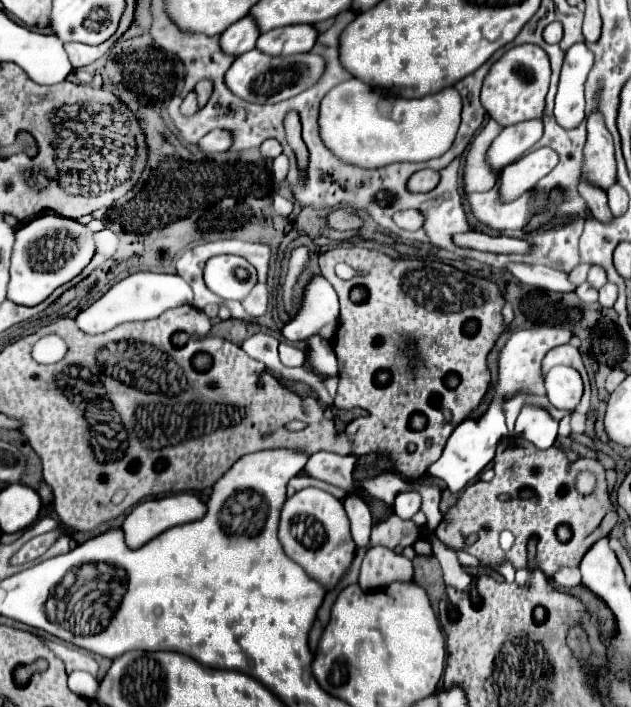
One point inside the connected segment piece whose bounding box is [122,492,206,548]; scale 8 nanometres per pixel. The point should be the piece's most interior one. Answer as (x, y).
(148, 519)

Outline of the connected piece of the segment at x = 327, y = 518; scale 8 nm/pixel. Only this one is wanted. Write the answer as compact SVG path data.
M304 488L286 500L280 516L278 538L288 558L300 564L304 572L326 590L334 590L340 584L356 556L356 546L350 536L350 520L342 502L318 488Z

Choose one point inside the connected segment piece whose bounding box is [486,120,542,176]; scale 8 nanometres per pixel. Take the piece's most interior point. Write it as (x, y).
(512, 142)

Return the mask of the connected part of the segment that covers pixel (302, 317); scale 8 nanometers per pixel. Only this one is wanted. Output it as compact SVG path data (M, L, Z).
M314 274L304 286L298 314L284 326L281 334L290 342L303 341L320 332L322 326L338 318L338 294L320 274Z

